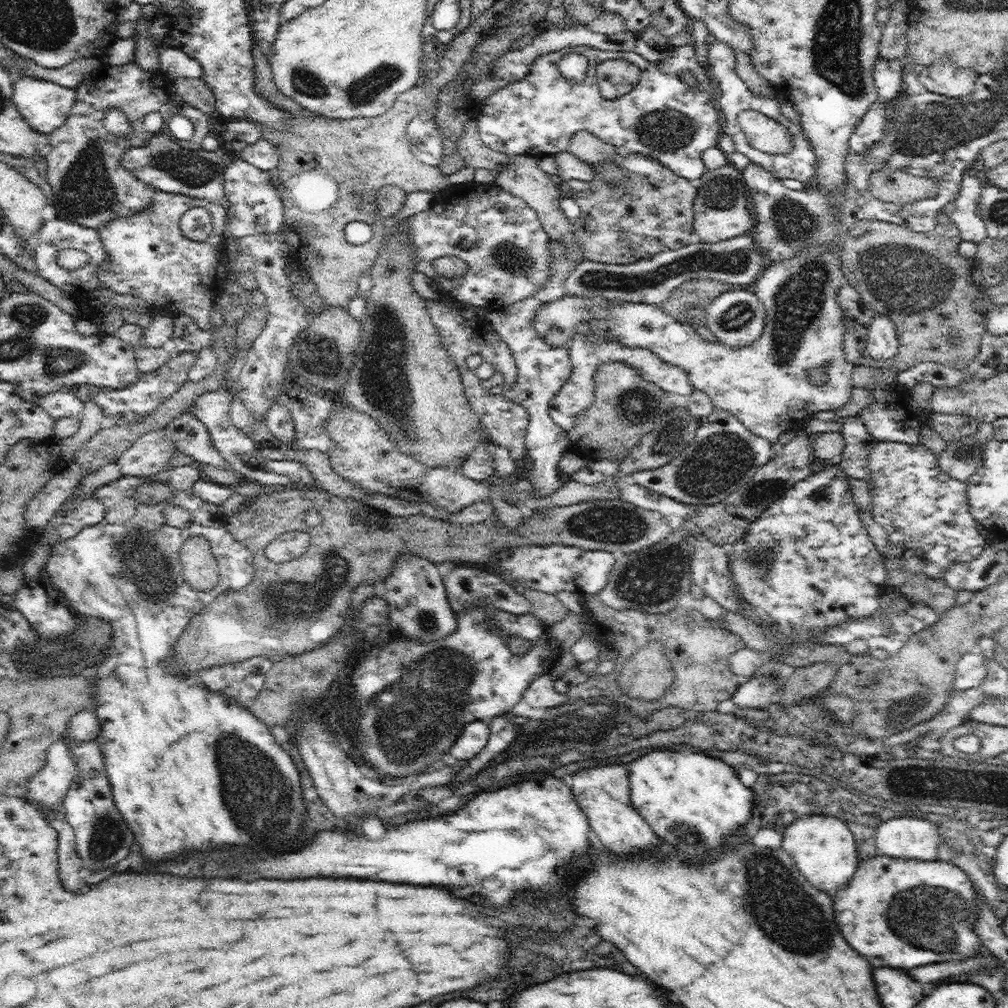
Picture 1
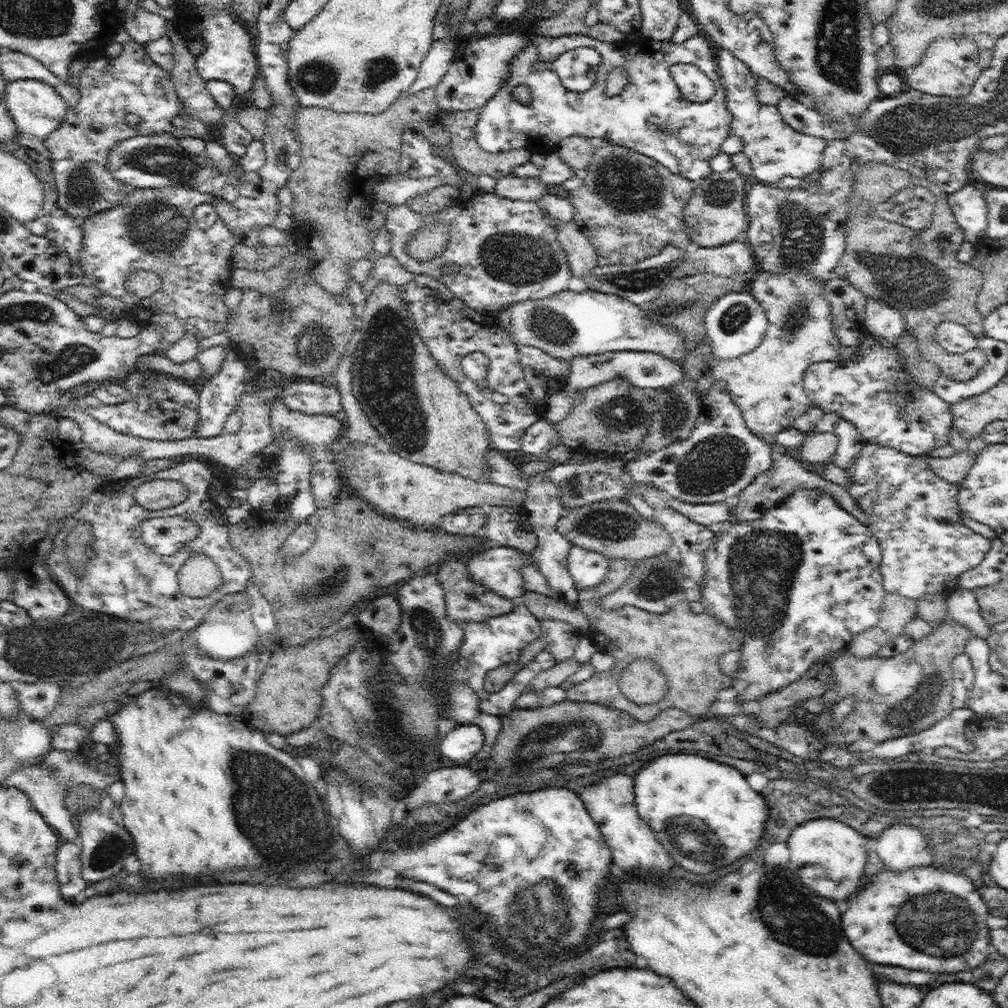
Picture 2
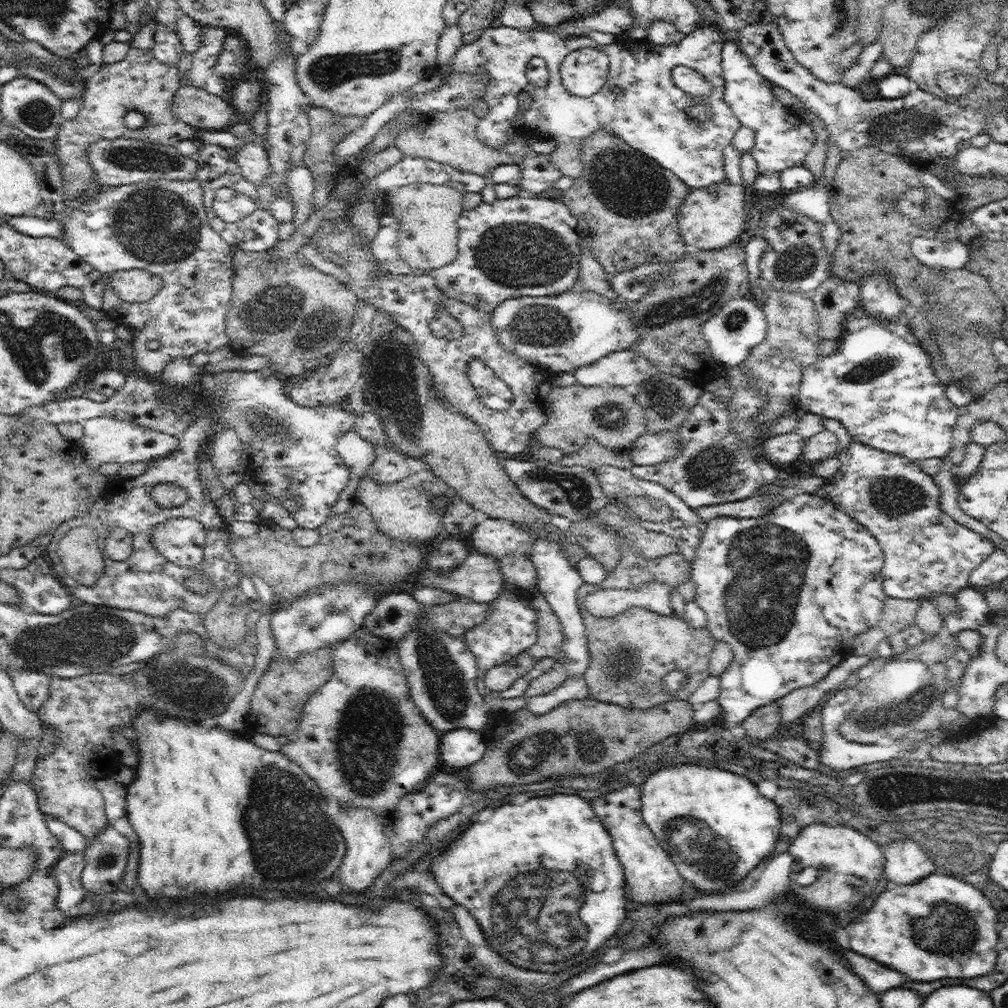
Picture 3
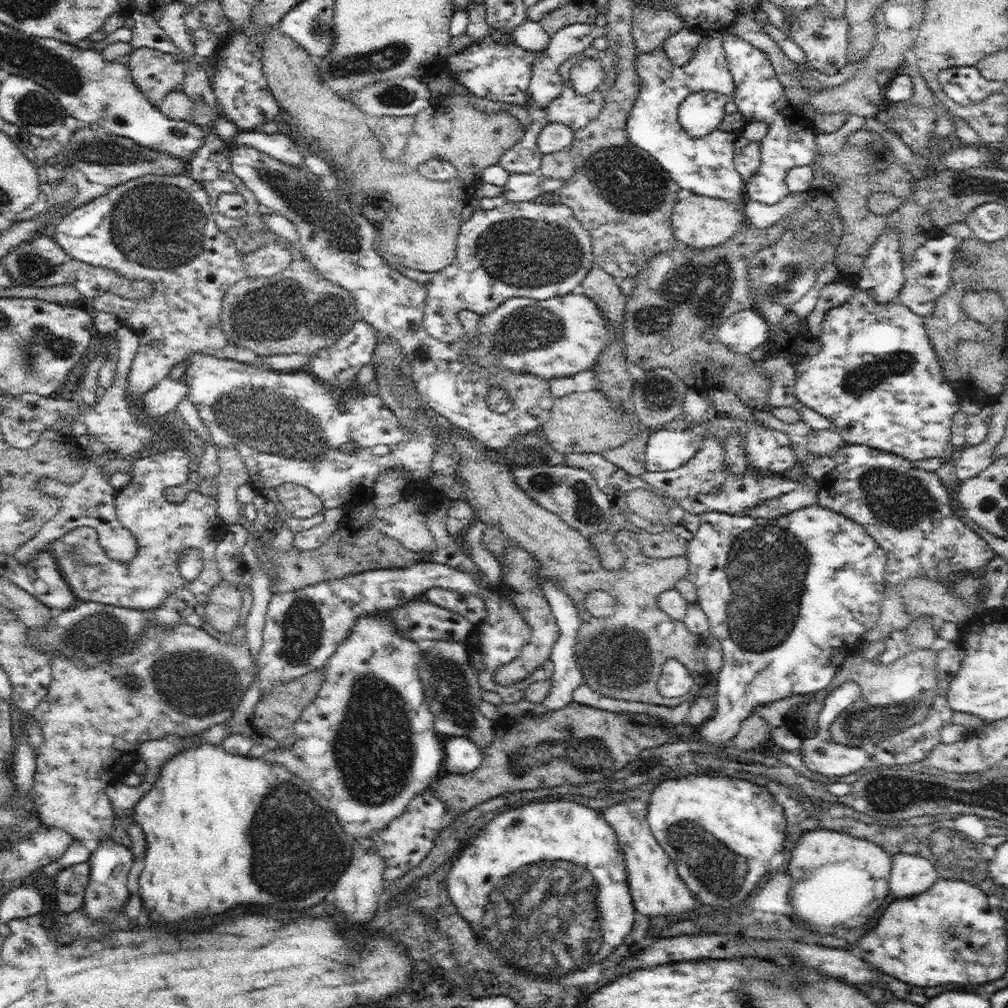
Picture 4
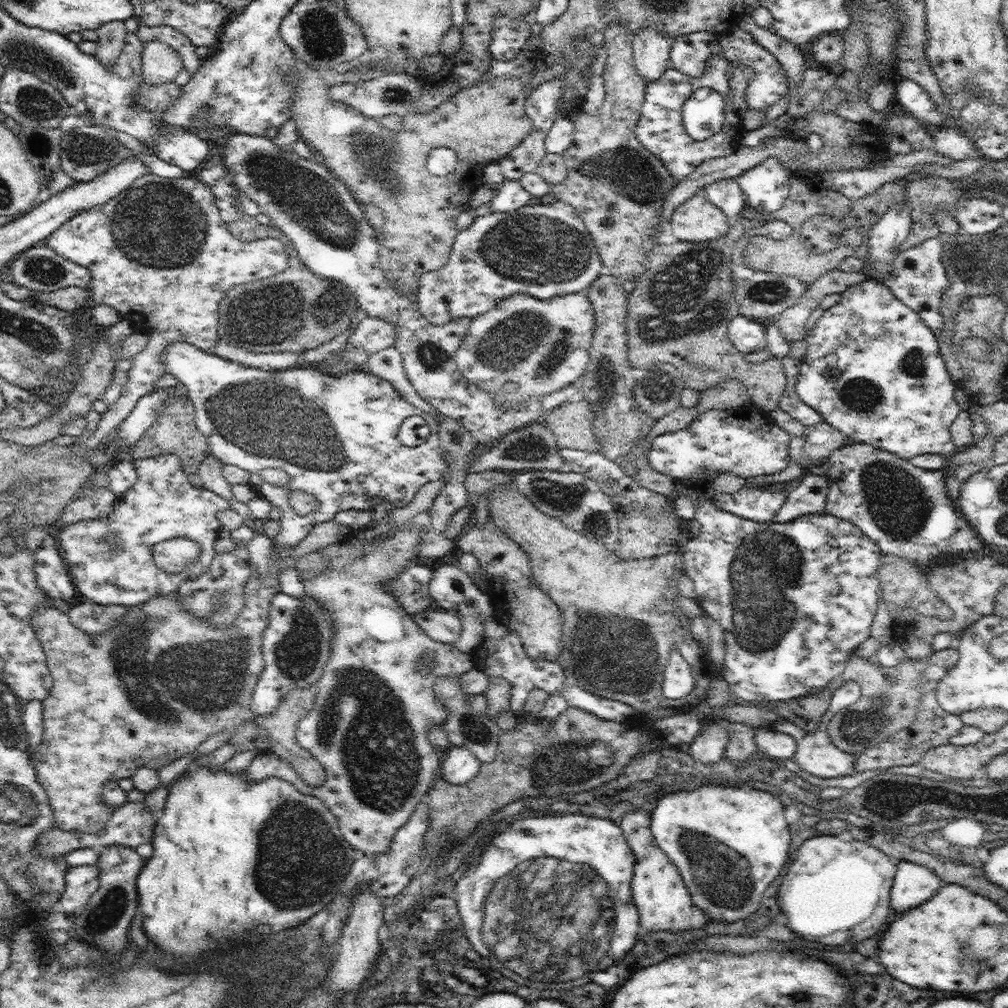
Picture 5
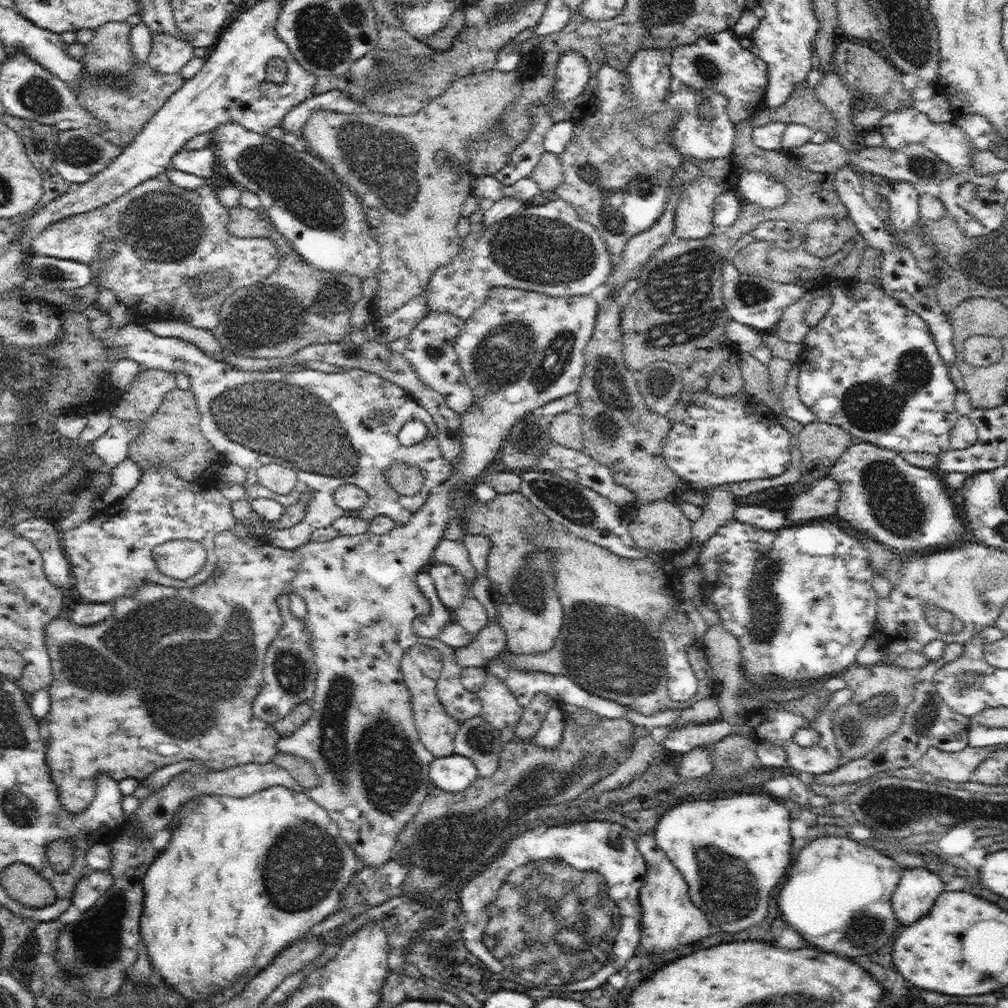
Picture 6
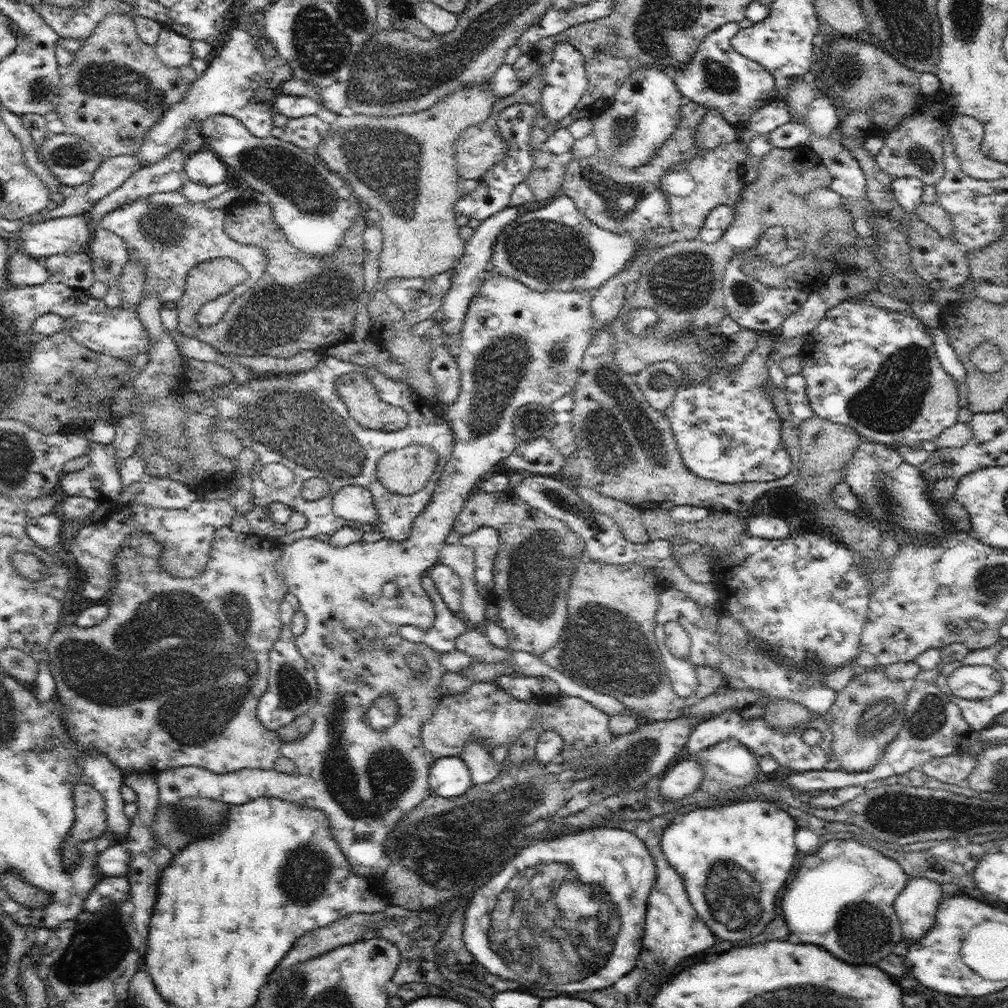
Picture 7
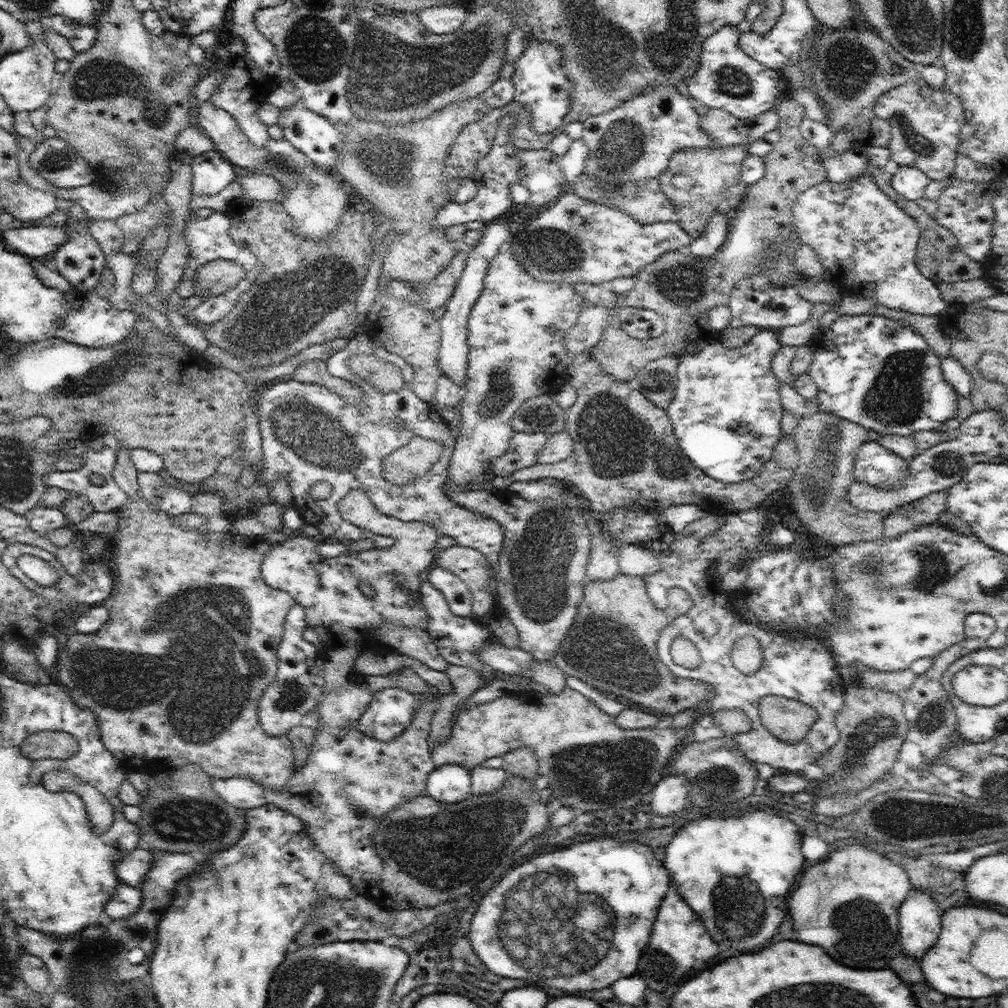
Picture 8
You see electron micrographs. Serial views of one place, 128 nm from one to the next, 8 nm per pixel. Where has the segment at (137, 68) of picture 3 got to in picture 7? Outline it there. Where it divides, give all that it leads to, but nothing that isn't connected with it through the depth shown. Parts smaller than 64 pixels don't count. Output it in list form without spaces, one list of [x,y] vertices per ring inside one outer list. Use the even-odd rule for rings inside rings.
[[[162,28],[154,48],[158,60],[170,68],[182,68],[192,62],[192,42],[168,28]]]

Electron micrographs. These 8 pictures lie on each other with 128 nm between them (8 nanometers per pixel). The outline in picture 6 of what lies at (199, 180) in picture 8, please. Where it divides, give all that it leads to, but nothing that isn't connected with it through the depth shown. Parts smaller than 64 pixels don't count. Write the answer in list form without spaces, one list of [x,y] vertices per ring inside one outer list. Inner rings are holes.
[[[182,147],[171,157],[173,168],[208,178],[214,174],[214,165],[218,162],[216,154],[208,147],[186,149]]]

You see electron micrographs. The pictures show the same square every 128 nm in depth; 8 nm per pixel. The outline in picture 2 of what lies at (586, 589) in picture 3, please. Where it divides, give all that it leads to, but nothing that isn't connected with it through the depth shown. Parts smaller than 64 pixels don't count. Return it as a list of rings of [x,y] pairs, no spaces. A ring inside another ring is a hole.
[[[610,558],[610,570],[604,580],[592,591],[580,590],[577,598],[577,607],[588,621],[590,621],[589,637],[594,641],[598,652],[606,657],[605,660],[614,660],[614,666],[606,672],[595,672],[589,679],[572,684],[566,689],[566,698],[576,702],[593,702],[628,712],[639,722],[649,722],[666,708],[679,708],[686,711],[693,718],[701,718],[708,714],[708,708],[718,700],[722,692],[732,687],[734,677],[724,674],[720,669],[720,658],[728,650],[740,650],[742,641],[734,636],[730,627],[718,617],[710,613],[695,613],[690,603],[680,600],[668,612],[656,614],[647,610],[626,605],[613,610],[606,607],[604,597],[617,590],[626,579],[634,573],[634,560]],[[636,659],[652,659],[660,665],[660,669],[668,678],[668,692],[662,700],[654,704],[636,704],[624,702],[624,694],[620,690],[620,675],[622,669]]]

